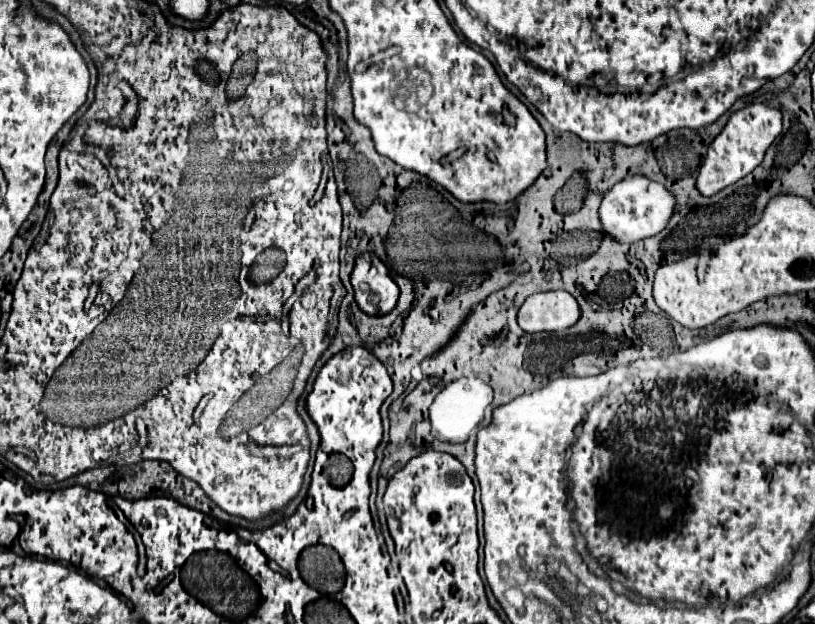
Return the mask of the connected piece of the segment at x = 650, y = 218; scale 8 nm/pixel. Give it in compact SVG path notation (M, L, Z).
M628 176L604 196L600 206L600 222L604 226L604 234L612 236L614 240L636 242L658 234L668 224L672 212L674 212L674 198L662 184L652 182L644 176Z

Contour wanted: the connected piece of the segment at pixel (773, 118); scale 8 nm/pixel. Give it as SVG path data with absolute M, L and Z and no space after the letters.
M750 104L742 110L730 114L724 130L714 138L708 148L708 156L698 174L698 190L704 196L712 196L722 188L734 184L736 180L750 174L764 158L766 150L774 144L774 140L782 134L782 112L778 108L770 108L766 104Z

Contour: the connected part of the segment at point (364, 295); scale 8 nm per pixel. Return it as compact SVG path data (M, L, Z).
M364 252L356 258L350 280L356 302L366 314L386 314L396 306L400 290L392 280L386 264L374 256L374 252Z

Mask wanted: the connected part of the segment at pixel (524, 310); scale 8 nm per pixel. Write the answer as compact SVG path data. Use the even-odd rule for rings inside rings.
M550 290L532 294L518 310L518 324L526 332L554 332L574 326L582 312L572 294Z

